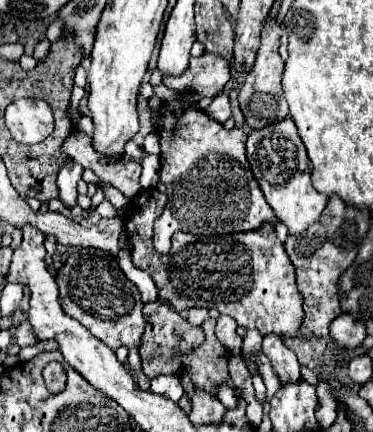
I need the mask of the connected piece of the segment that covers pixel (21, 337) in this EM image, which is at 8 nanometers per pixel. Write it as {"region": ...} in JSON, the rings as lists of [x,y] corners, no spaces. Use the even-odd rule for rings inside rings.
{"region":[[[25,319],[24,323],[20,323],[20,325],[16,327],[16,343],[18,343],[20,347],[33,346],[38,342],[28,319]]]}

